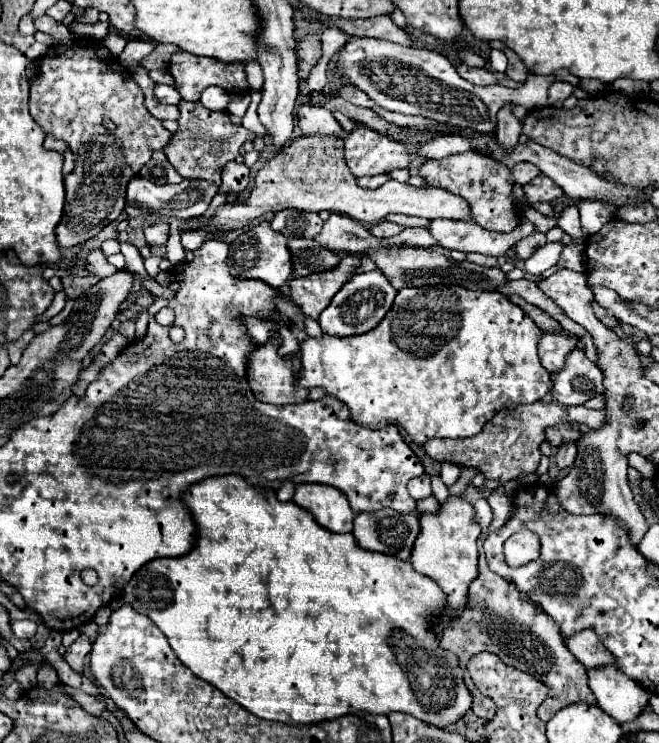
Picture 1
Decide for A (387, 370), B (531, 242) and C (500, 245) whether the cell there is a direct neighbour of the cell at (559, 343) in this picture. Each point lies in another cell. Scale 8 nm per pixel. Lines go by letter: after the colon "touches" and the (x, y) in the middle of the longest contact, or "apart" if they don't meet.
A: touches (538, 355)
B: apart
C: apart

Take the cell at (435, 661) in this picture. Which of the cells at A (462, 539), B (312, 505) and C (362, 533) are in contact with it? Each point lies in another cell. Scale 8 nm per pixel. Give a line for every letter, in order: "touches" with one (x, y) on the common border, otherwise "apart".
A: touches (432, 580)
B: touches (316, 521)
C: touches (376, 551)

